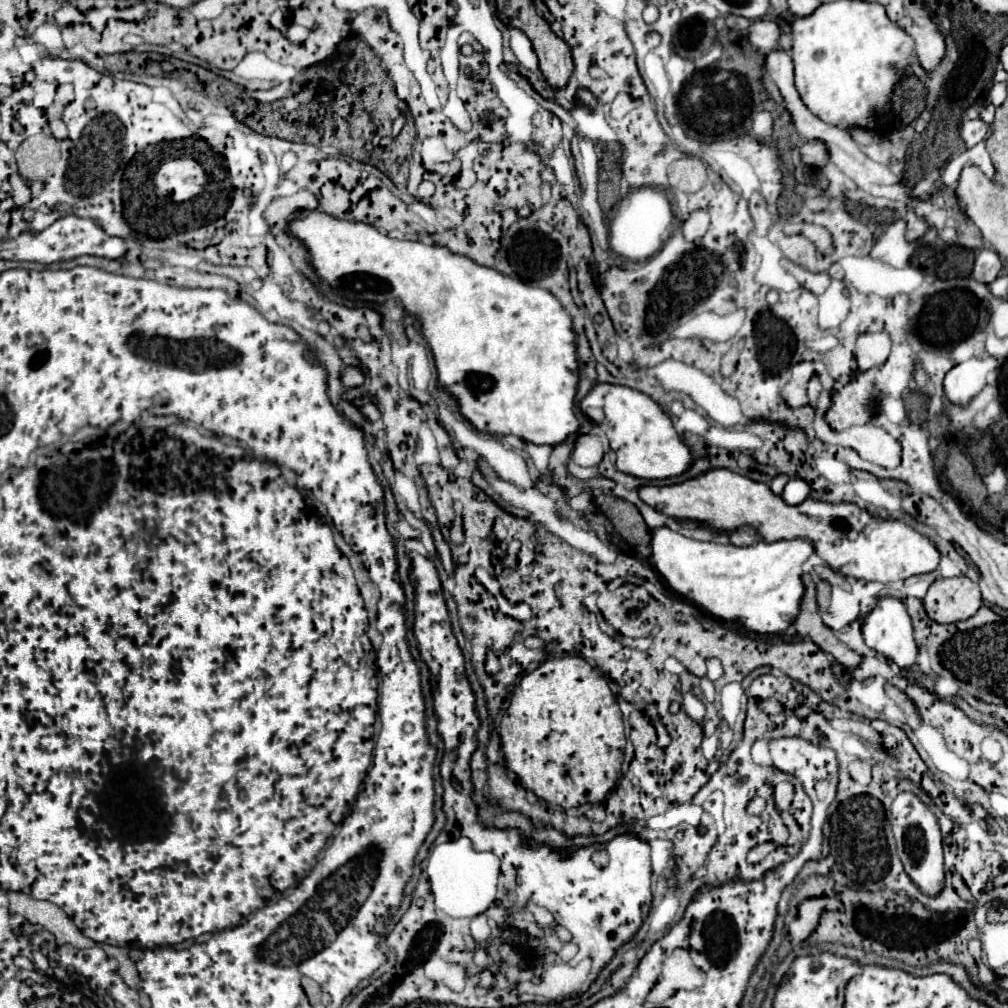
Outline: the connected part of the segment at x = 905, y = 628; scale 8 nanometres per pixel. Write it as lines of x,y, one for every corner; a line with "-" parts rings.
896,597
878,599
876,605
872,607
872,611
864,617
862,633
864,633
864,641
870,649
892,659
900,667
910,667
916,661
918,647
916,647
916,641
914,641
914,635
912,635
912,619
906,611
906,605
900,599
896,599

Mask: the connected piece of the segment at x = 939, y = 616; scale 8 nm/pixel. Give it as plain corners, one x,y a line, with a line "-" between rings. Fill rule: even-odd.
962,575
936,579
922,603
930,619
938,623
956,623
972,617
980,609
982,595
978,583

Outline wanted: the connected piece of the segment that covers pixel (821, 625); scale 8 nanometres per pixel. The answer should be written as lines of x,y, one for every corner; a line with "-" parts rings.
804,573
804,587
806,587
806,593
800,603
800,617
796,617
798,633
802,637
810,637
812,641
816,641
816,645
820,645
820,649
830,653
844,667
856,669
860,665
862,657
856,651
848,649
836,637
836,633
822,621
818,607
816,607
816,585
808,573

